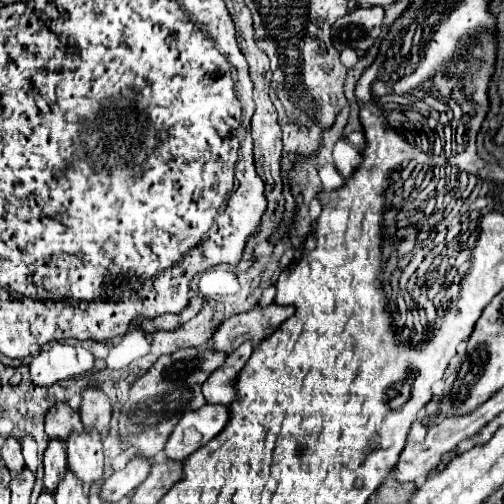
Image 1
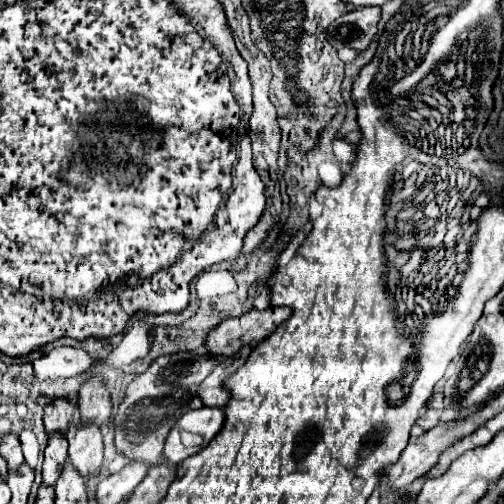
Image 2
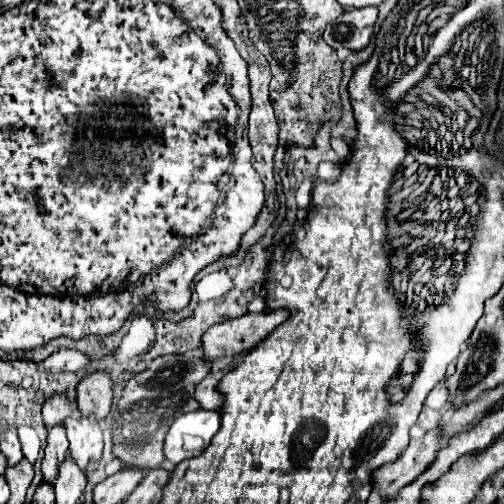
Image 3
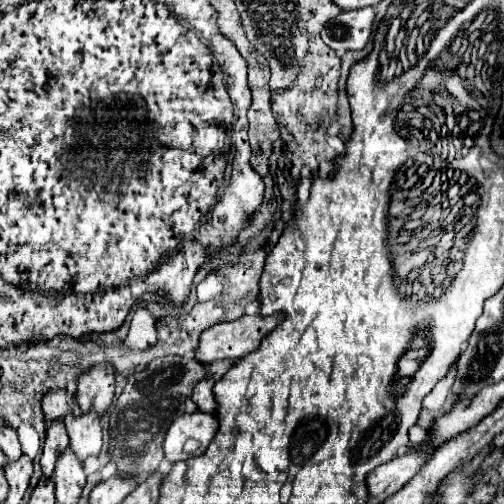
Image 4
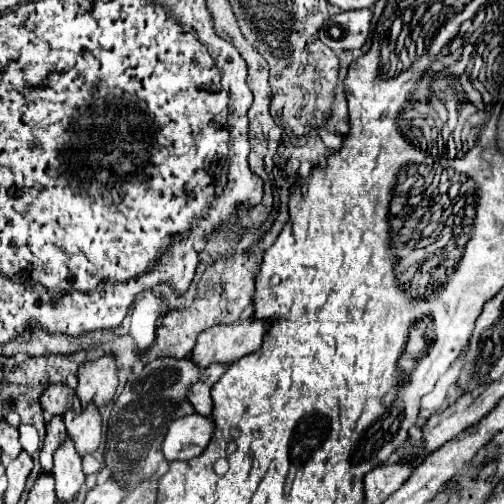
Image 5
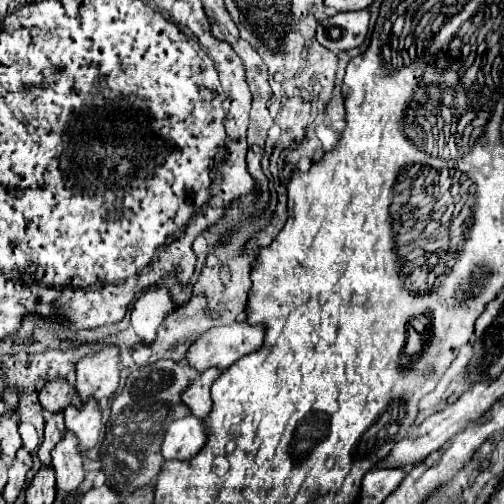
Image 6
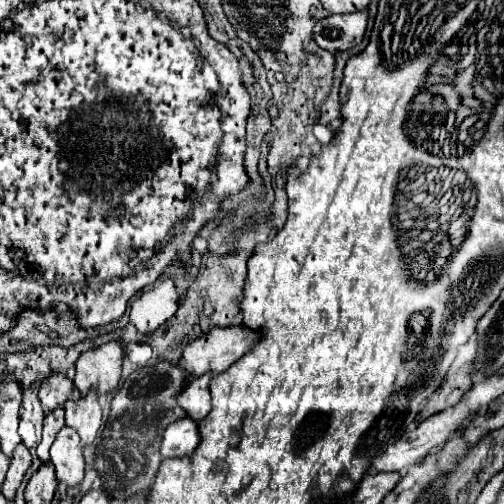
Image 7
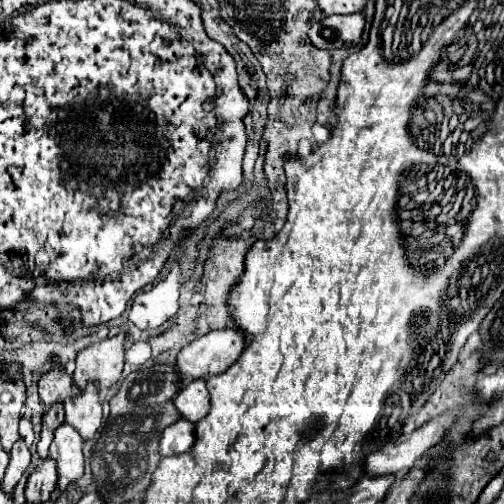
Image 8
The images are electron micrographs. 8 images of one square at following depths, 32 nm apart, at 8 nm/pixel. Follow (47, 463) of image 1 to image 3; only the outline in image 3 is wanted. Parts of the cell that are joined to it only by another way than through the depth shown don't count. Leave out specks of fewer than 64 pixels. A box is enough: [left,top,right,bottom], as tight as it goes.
[42,426,68,484]

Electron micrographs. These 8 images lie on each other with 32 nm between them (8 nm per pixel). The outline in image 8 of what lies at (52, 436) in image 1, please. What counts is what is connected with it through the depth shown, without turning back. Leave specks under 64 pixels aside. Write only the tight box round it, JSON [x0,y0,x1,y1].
[38,368,80,408]

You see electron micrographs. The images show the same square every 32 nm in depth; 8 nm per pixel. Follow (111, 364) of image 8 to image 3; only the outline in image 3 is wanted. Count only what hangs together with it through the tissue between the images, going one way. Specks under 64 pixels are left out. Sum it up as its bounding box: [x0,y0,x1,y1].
[78,374,112,420]

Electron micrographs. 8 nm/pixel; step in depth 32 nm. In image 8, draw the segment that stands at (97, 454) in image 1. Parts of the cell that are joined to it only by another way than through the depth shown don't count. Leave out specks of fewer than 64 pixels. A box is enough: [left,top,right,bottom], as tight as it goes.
[64,384,102,442]

